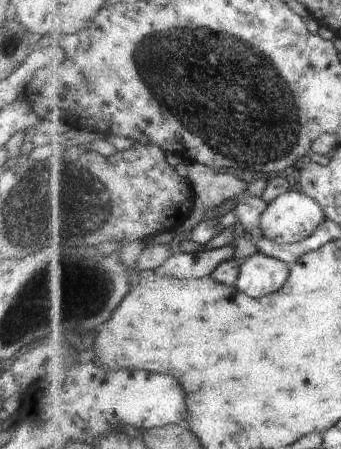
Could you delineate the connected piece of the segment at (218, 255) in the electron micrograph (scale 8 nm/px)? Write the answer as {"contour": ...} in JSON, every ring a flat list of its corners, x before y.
{"contour":[[235,242,213,250,200,250,197,253,179,251,156,270,156,276,182,279,210,277,224,262,234,258,237,258]]}

